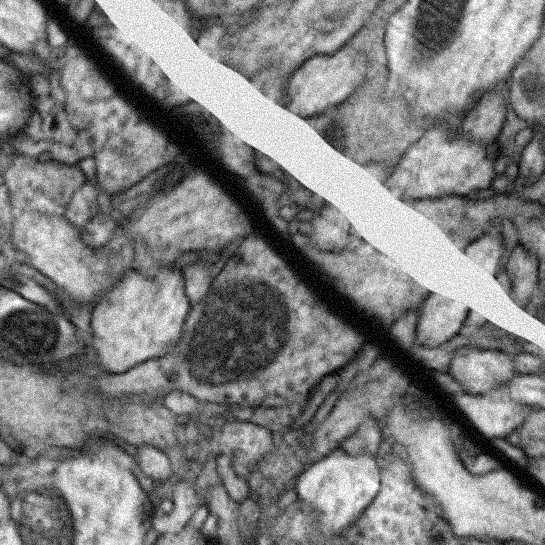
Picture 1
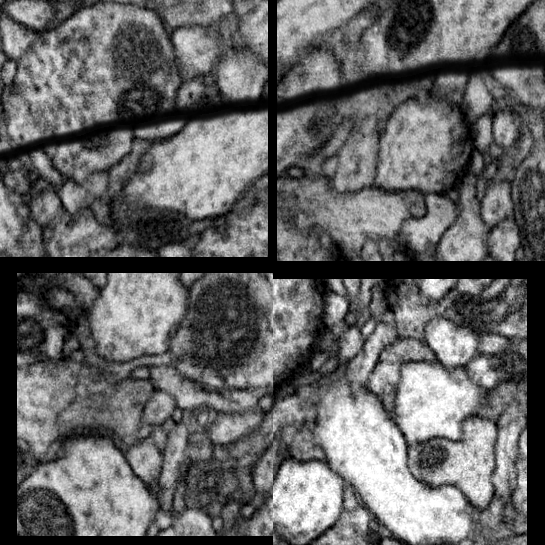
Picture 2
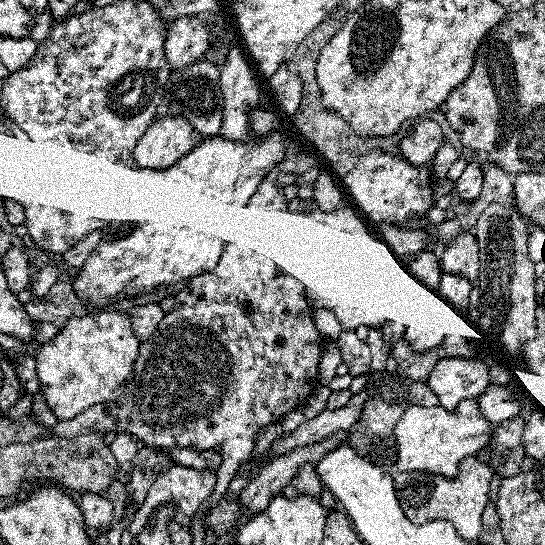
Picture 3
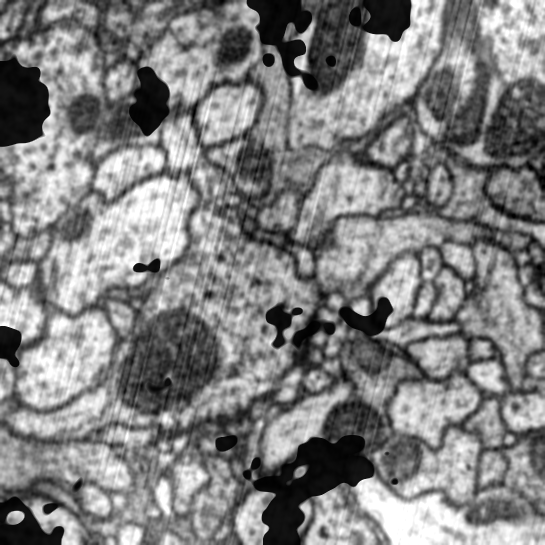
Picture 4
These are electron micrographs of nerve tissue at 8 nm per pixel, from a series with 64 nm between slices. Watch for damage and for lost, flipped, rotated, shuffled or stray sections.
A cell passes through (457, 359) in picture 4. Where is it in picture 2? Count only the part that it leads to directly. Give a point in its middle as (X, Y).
(454, 345)

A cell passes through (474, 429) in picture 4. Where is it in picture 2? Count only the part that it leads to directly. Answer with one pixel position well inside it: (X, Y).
(491, 405)

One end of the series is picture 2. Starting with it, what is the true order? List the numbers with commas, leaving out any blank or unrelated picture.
2, 3, 1, 4

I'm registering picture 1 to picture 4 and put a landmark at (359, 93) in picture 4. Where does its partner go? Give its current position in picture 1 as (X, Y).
(452, 74)

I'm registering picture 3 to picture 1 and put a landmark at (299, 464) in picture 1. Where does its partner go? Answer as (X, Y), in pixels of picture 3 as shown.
(242, 514)

